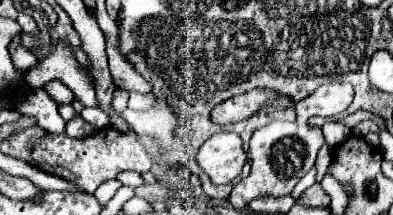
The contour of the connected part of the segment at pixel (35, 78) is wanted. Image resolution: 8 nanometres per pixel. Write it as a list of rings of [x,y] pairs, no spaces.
[[[57,43],[47,57],[37,61],[37,67],[25,73],[25,83],[33,89],[41,89],[53,79],[63,81],[85,107],[97,107],[95,89],[91,85],[87,69],[75,59],[67,43]]]

